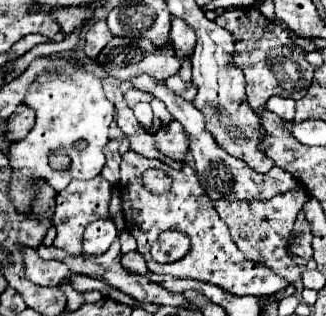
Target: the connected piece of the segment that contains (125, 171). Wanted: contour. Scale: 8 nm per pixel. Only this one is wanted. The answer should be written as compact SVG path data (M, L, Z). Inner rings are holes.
M126 152L122 156L122 166L120 166L120 190L122 190L122 208L124 208L124 220L126 220L126 230L136 238L138 242L138 252L144 256L146 266L150 272L156 274L172 274L178 278L192 278L192 280L204 280L210 284L216 284L232 294L244 296L270 296L274 292L282 292L290 286L288 280L282 276L274 274L270 268L246 258L238 246L234 244L228 226L220 220L220 216L214 210L214 204L210 198L206 198L206 192L200 186L198 174L184 164L182 170L174 170L158 160L144 158L136 152ZM148 168L158 168L164 170L172 178L172 188L166 194L152 194L144 188L140 182L142 174ZM164 230L180 230L190 236L192 248L186 258L174 262L174 264L158 264L150 256L150 248L154 240L158 238L160 232Z

